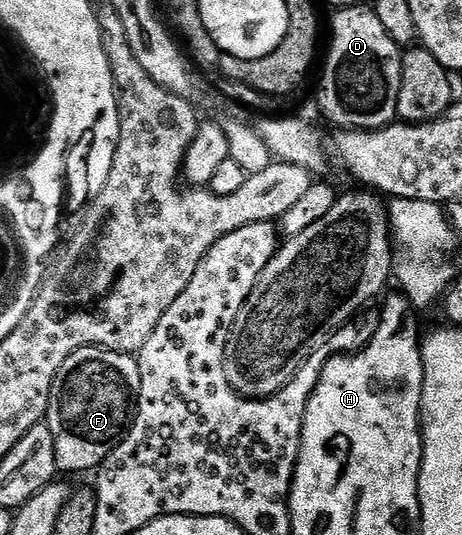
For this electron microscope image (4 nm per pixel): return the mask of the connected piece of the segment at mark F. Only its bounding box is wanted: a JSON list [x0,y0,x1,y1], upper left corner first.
[46,347,140,472]

